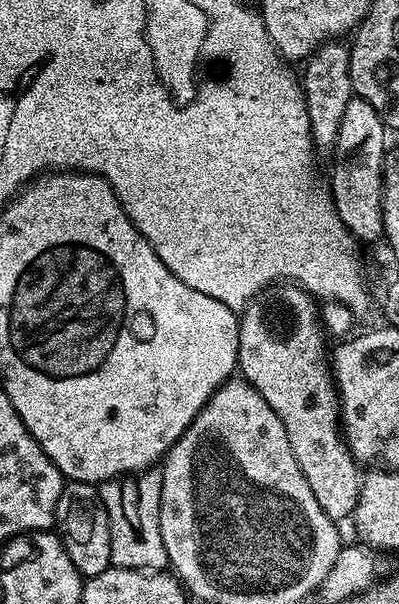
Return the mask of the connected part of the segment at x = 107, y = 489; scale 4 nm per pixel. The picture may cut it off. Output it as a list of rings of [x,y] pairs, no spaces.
[[[145,474],[143,476],[144,483],[139,483],[136,477],[121,477],[118,479],[108,479],[105,483],[99,484],[98,490],[102,501],[106,505],[106,513],[110,521],[110,557],[112,558],[112,566],[121,567],[122,569],[134,569],[135,571],[164,571],[169,566],[168,554],[166,553],[166,545],[162,545],[162,529],[160,528],[160,476]]]

